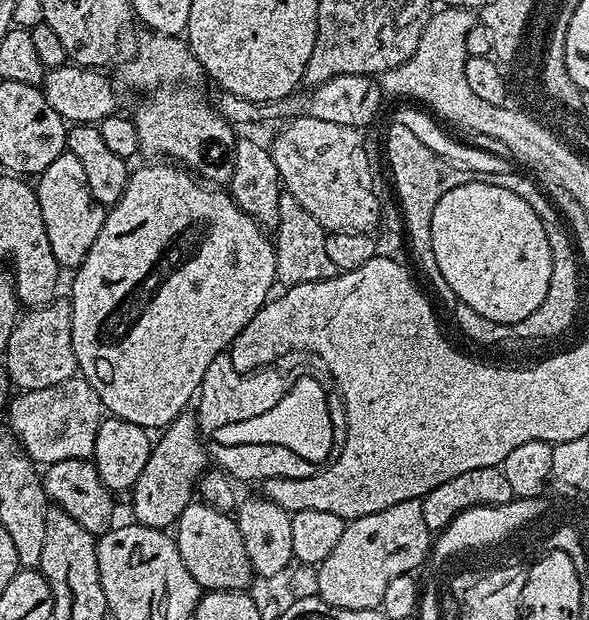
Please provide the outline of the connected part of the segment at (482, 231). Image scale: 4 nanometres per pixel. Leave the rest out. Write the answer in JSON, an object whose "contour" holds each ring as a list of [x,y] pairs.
{"contour":[[[487,182],[460,184],[439,198],[435,214],[431,214],[427,227],[428,247],[433,248],[438,274],[457,295],[456,299],[471,306],[475,314],[483,314],[483,318],[491,322],[514,324],[523,322],[527,314],[535,314],[535,310],[543,306],[543,298],[547,298],[551,282],[553,247],[547,242],[543,222],[539,222],[535,210],[531,210],[531,206],[527,206],[519,194],[511,194],[511,190],[503,190],[503,186],[491,186]]]}

